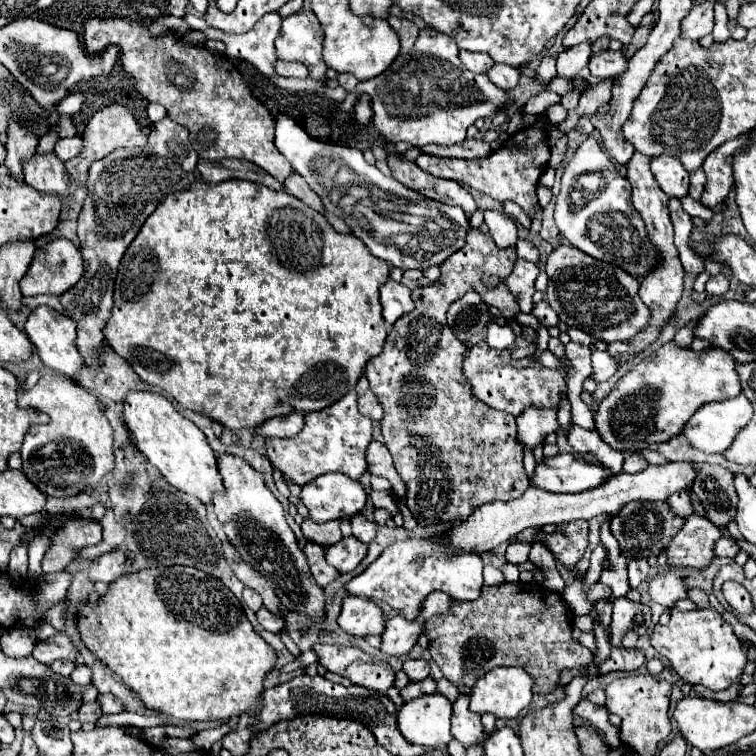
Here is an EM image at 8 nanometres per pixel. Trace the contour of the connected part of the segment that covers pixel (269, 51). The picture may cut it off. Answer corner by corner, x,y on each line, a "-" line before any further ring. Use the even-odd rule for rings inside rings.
279,12
265,14
253,26
253,30
249,30
247,34
239,34
239,36
231,36
231,34
212,28
205,24
203,18
197,18
193,14
185,14
183,20
187,22
189,30
201,30
207,39
223,40
227,44
227,54
231,58
251,62
265,76
275,74
273,64
277,60
277,54
275,54
273,42
279,34
279,28
281,28

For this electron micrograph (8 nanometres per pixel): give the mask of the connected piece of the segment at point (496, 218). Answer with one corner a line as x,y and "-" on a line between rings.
485,210
485,222
487,222
489,234
493,236
497,246
507,248
517,242
517,224
509,216
505,216
501,212

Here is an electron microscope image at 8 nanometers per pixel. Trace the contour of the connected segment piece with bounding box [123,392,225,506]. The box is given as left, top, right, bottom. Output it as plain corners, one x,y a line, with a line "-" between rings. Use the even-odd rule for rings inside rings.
131,392
123,404
123,416
139,452
147,456
149,464
159,468
173,488
199,498
205,506
213,504
215,494
225,492
217,458
207,444
205,434
191,420
181,416
167,398
151,392

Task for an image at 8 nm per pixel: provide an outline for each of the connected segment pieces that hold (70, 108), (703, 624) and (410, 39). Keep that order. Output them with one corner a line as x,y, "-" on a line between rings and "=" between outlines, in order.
69,94
69,96
57,106
57,112
59,112
59,114
75,114
75,112
81,110
83,102
85,102
83,94
=
671,608
671,620
663,626
657,624
651,634
653,648
665,656
673,670
689,684
703,684
711,690
725,690
727,686
739,682
747,656
743,652
741,640
733,634
733,628
723,620
723,616
713,608
703,608
695,612
681,612
=
389,16
387,22
391,24
391,28
397,32
397,36
401,38
401,54
407,54
415,40
417,40
417,34
419,34
419,28
407,20
407,18
397,18
397,16

